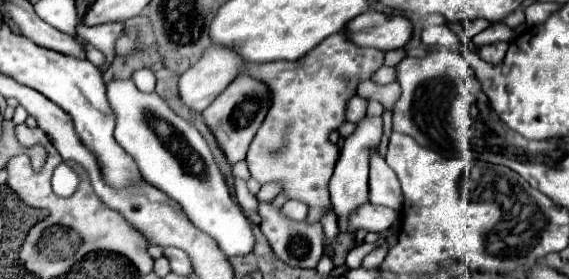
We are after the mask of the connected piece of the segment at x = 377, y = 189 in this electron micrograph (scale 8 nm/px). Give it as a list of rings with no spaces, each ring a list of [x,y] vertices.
[[[374,153],[370,157],[370,203],[386,205],[386,191],[400,191],[400,183],[386,161]]]

